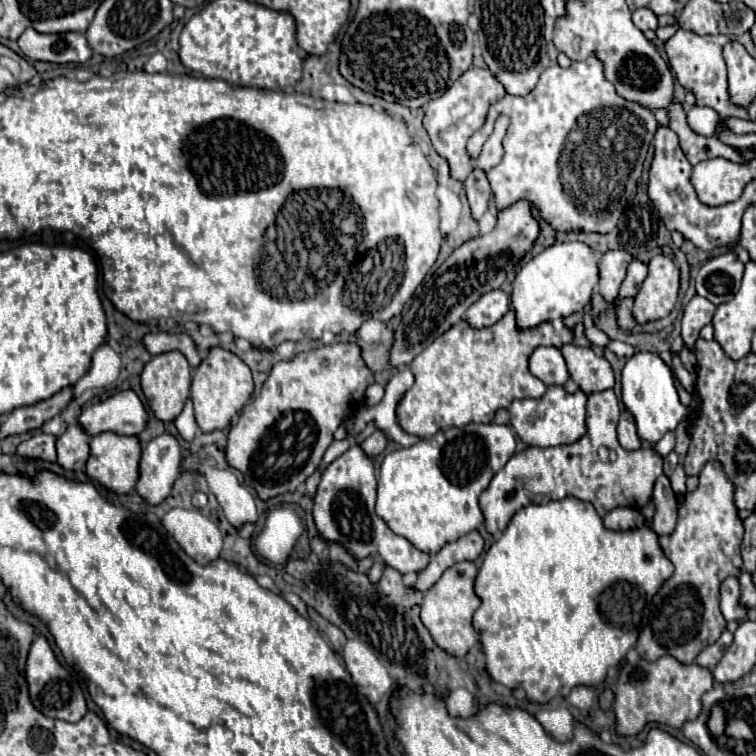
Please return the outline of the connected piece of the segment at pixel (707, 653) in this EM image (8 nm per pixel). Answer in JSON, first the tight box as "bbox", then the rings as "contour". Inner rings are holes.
{"bbox":[695,630,733,668],"contour":[[[725,630],[723,634],[721,634],[721,638],[715,642],[715,644],[711,644],[711,646],[707,646],[705,650],[701,650],[701,654],[695,658],[695,662],[699,664],[699,666],[705,666],[705,668],[713,668],[719,660],[721,660],[721,656],[723,656],[723,652],[731,646],[731,642],[733,642],[733,634],[729,632],[729,630]]]}

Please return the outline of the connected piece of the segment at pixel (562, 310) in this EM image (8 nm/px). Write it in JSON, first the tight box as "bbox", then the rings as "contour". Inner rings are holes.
{"bbox":[511,240,599,328],"contour":[[[563,240],[543,247],[539,256],[523,265],[525,266],[519,270],[511,290],[511,306],[521,328],[533,328],[541,322],[565,318],[573,312],[583,310],[589,304],[593,288],[599,282],[599,266],[593,250],[576,240]]]}

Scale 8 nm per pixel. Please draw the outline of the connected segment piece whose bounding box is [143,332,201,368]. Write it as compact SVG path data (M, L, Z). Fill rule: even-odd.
M153 332L153 334L143 336L143 344L145 344L145 348L151 356L157 356L157 354L169 352L169 350L179 350L179 352L185 354L185 358L189 360L189 364L193 368L199 366L199 362L201 362L201 358L197 354L197 348L195 348L195 342L187 334Z

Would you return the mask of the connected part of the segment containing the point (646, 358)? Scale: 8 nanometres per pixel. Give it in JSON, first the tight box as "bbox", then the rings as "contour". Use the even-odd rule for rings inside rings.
{"bbox":[623,352,687,444],"contour":[[[635,352],[627,358],[623,368],[623,404],[635,416],[637,434],[641,440],[653,444],[663,438],[667,432],[675,430],[677,424],[687,416],[687,408],[679,402],[671,368],[653,352]]]}

